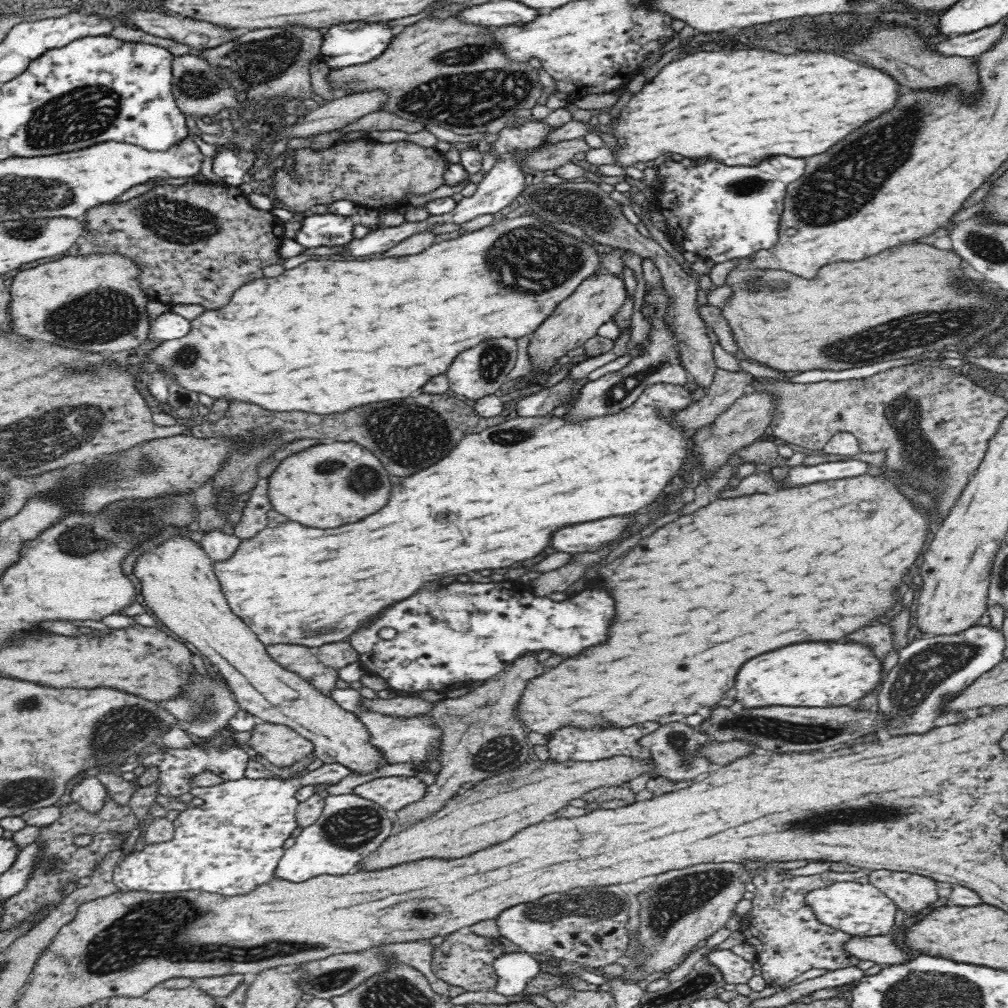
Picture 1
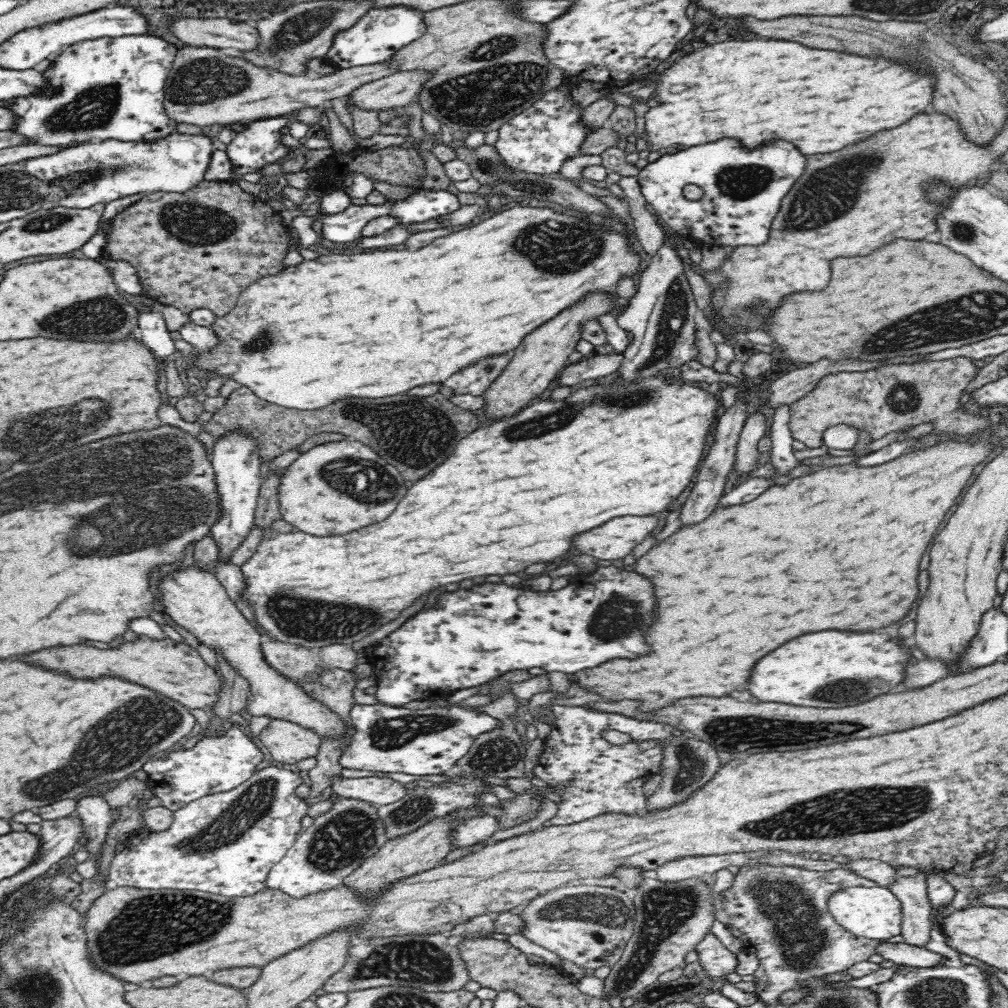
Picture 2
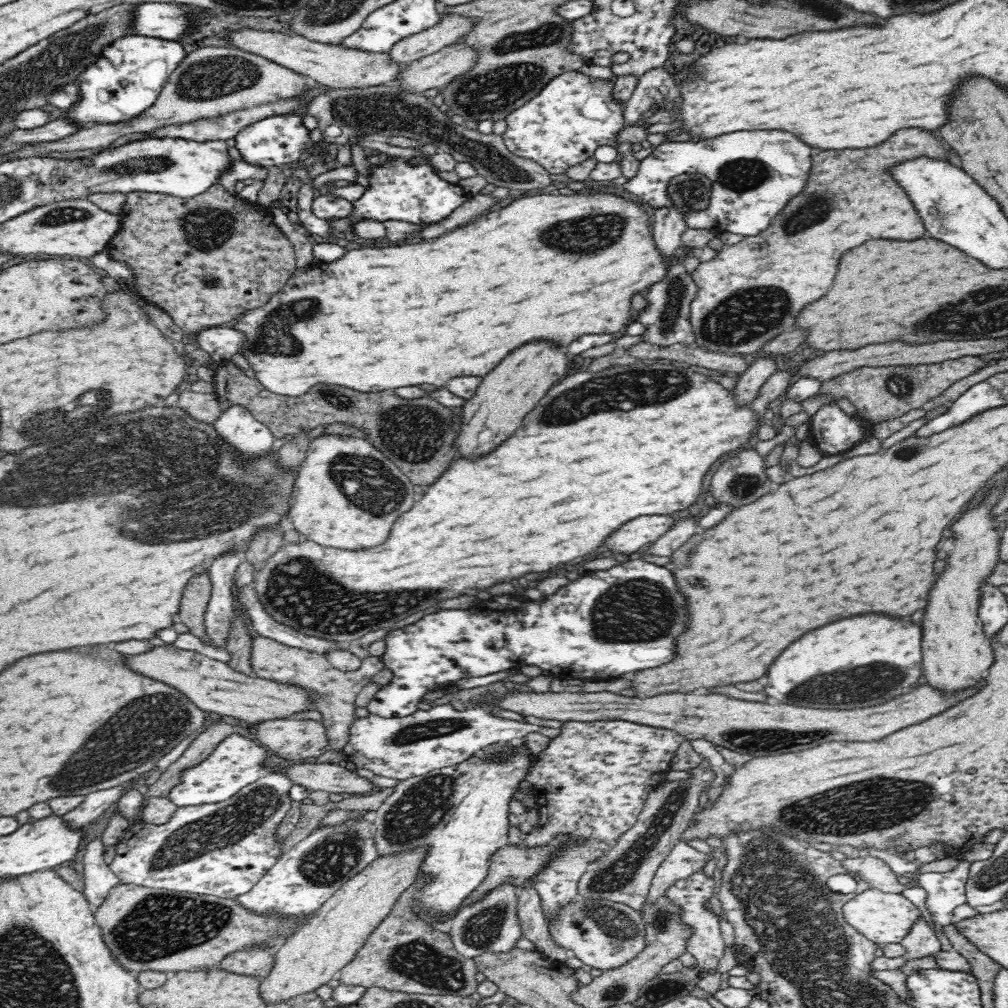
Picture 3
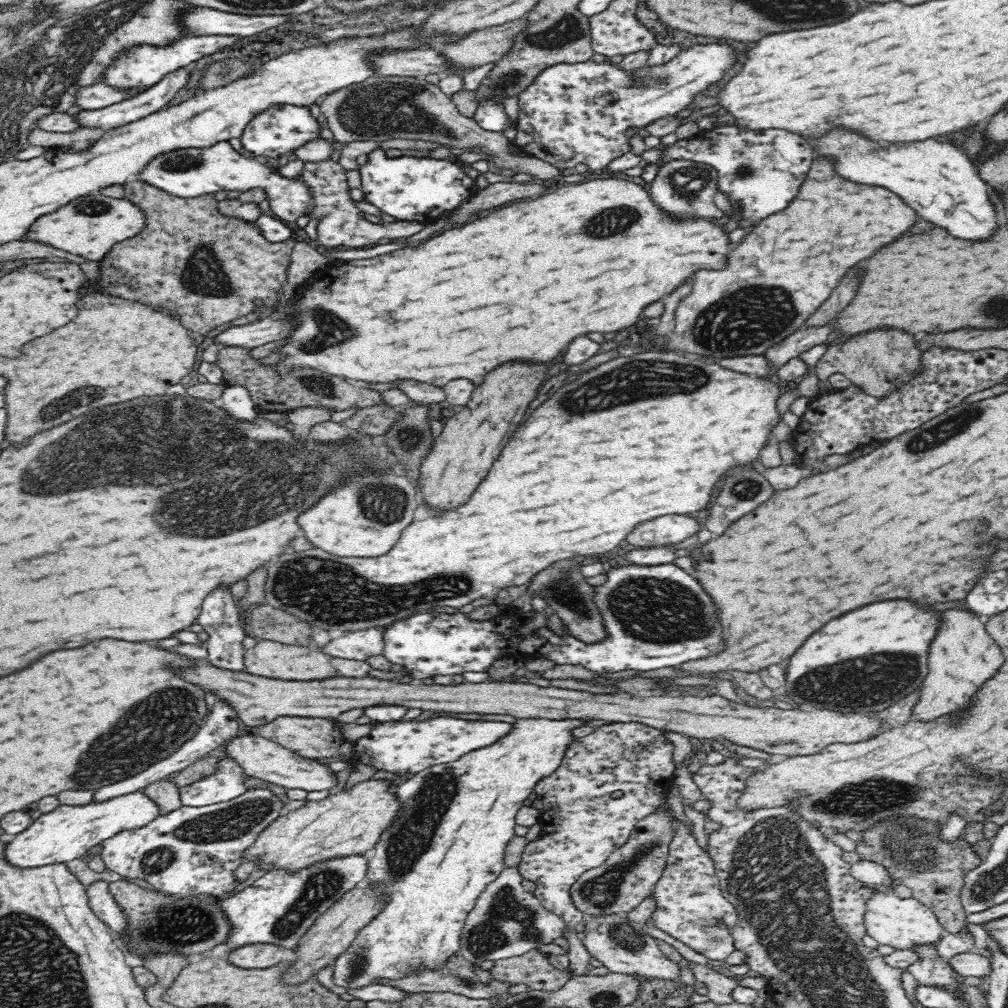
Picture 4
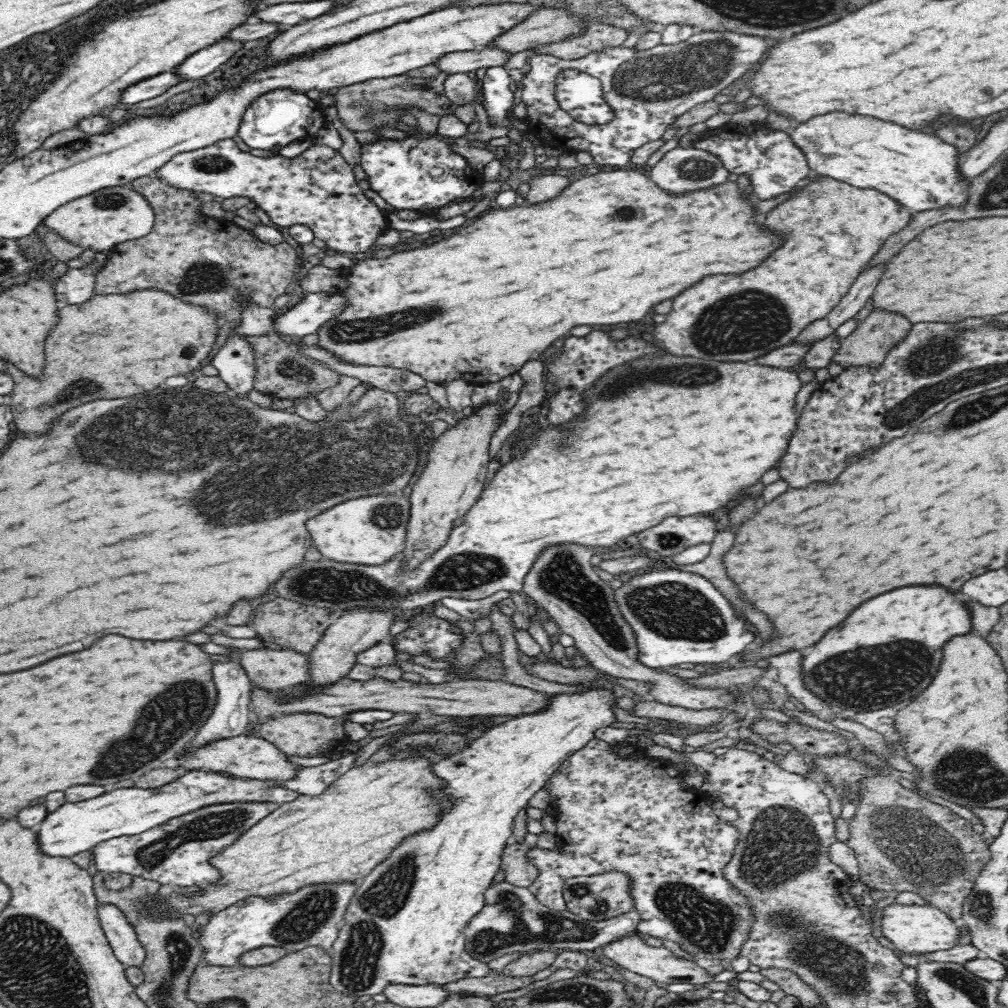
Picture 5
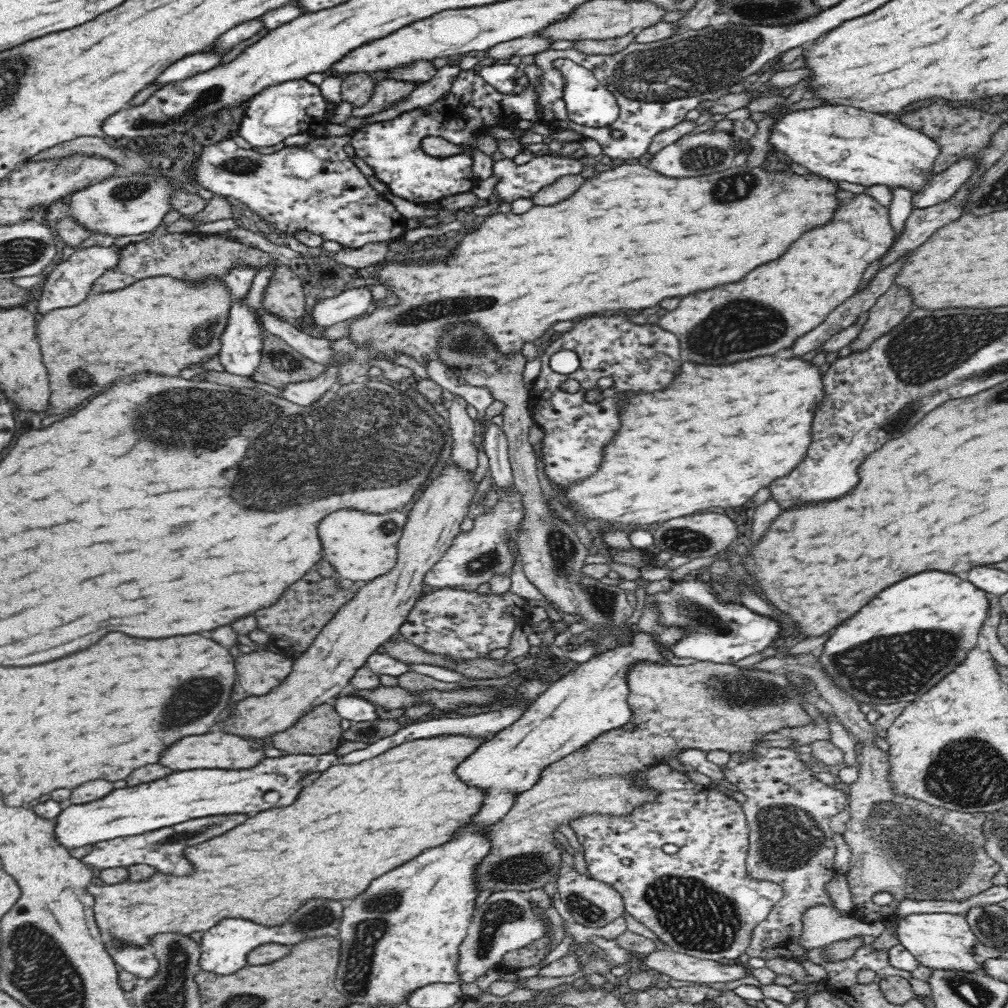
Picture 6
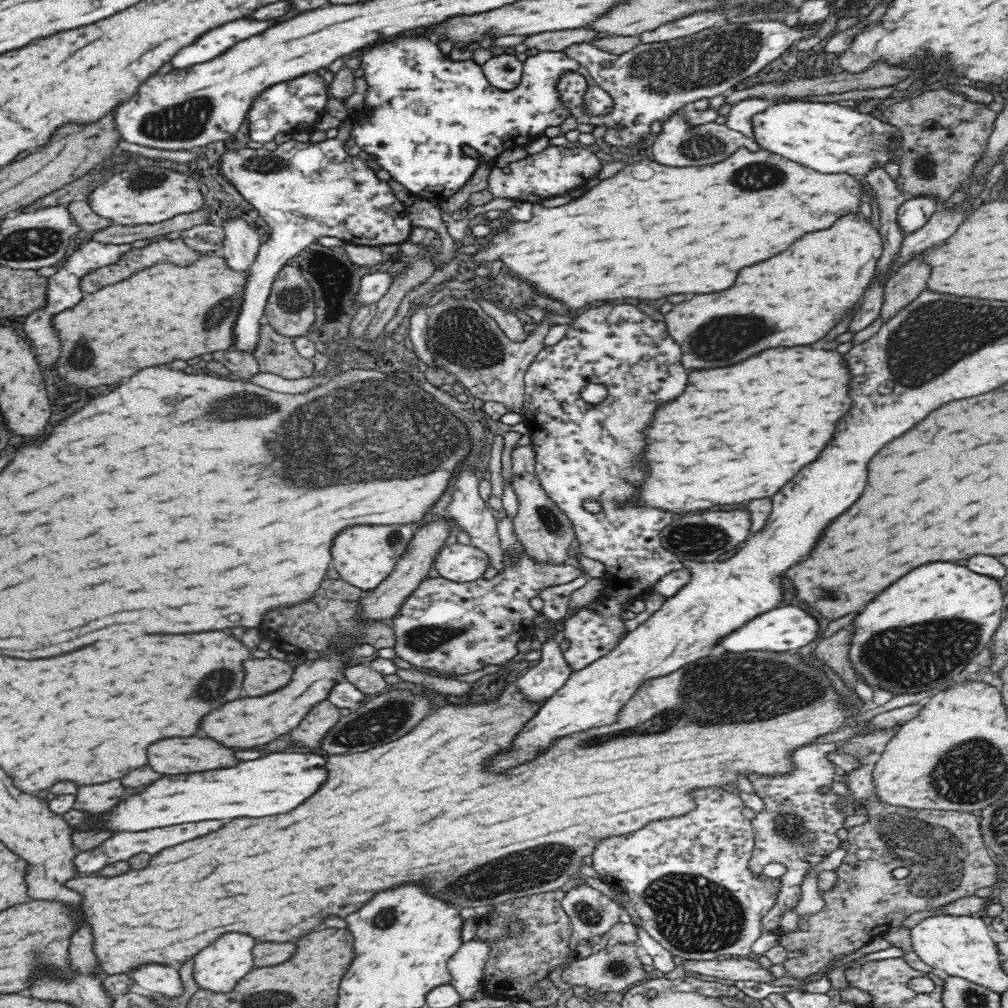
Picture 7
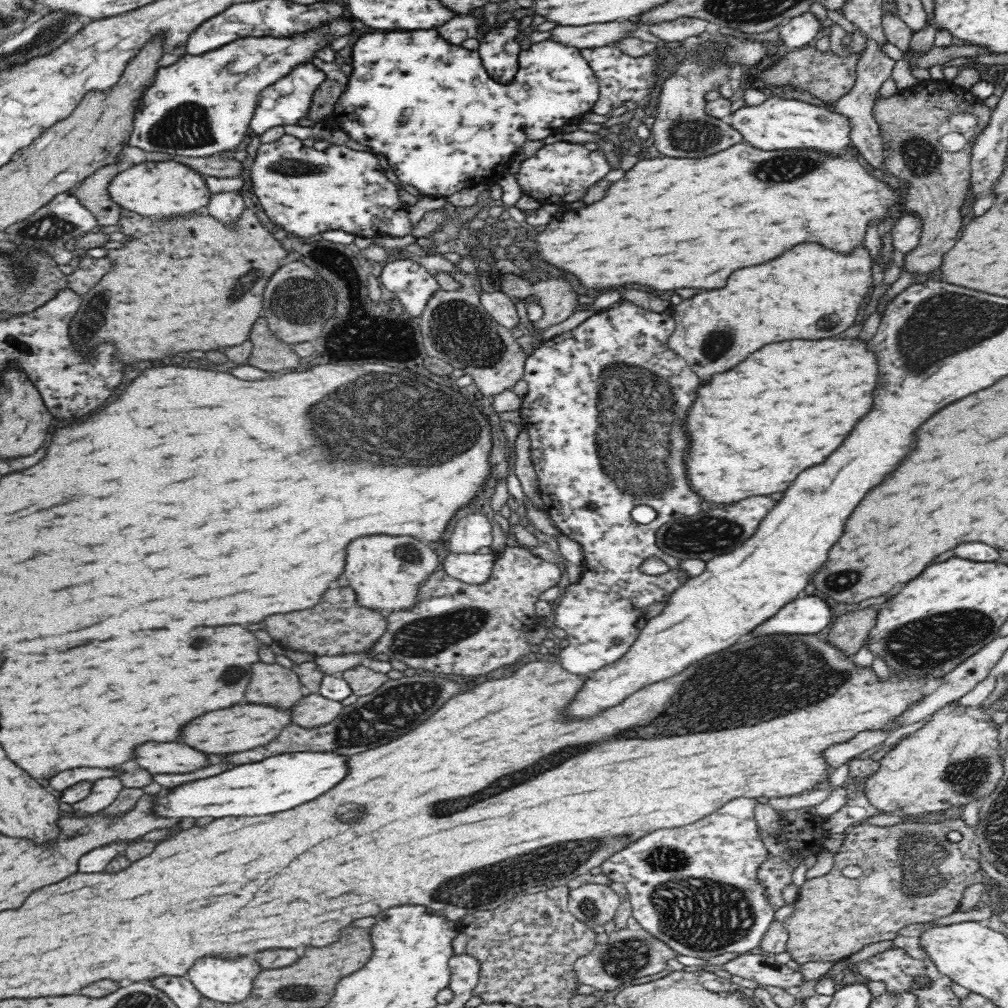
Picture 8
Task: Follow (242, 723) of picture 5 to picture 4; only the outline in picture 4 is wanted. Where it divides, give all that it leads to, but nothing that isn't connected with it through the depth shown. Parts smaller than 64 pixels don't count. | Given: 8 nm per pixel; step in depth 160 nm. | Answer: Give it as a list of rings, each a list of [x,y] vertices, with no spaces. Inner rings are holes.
[[[218,588],[212,590],[204,604],[202,604],[202,612],[198,616],[198,624],[202,626],[202,630],[210,637],[204,645],[208,649],[207,660],[216,665],[218,668],[225,668],[226,670],[244,671],[244,656],[242,642],[247,635],[247,630],[243,630],[241,626],[240,617],[238,617],[238,606],[232,600],[232,594],[228,588]],[[217,701],[212,708],[210,715],[207,716],[207,721],[201,725],[200,730],[188,741],[184,742],[182,746],[173,752],[169,758],[154,764],[154,766],[148,767],[144,772],[102,788],[97,788],[92,791],[92,801],[90,803],[101,803],[110,800],[111,798],[128,794],[134,791],[140,790],[153,782],[160,779],[166,779],[170,774],[180,772],[180,770],[187,768],[190,764],[193,764],[197,759],[207,756],[208,752],[216,750],[220,744],[227,744],[232,738],[235,738],[238,734],[240,720],[236,716],[236,711],[224,703],[224,701]]]

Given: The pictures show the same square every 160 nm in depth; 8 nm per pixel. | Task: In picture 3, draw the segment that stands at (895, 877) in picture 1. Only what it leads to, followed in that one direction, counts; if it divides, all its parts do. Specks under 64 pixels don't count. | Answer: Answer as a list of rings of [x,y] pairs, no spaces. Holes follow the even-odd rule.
[[[921,914],[918,920],[912,922],[912,926],[904,935],[901,944],[906,948],[906,957],[909,958],[931,956],[945,946],[945,942],[932,930]]]

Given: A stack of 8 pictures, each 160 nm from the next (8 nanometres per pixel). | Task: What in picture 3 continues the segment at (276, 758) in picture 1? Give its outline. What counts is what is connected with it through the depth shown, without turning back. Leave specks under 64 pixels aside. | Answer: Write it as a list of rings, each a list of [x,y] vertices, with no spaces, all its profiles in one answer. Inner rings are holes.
[[[298,718],[266,720],[258,723],[256,732],[258,742],[280,760],[316,759],[328,750],[326,727],[320,721]]]

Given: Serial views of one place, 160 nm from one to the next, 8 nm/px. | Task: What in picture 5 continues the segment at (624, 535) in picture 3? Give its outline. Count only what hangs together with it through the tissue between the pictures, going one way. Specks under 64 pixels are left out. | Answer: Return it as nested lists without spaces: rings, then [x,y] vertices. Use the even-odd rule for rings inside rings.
[[[670,516],[637,534],[639,544],[653,554],[672,556],[702,542],[710,542],[716,534],[716,524],[710,516]]]

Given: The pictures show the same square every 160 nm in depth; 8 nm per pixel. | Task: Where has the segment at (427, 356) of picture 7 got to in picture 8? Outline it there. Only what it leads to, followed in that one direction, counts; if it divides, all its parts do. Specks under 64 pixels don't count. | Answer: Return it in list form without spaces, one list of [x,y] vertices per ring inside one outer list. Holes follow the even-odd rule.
[[[396,259],[382,267],[376,283],[396,292],[411,317],[420,318],[430,298],[441,287],[427,269],[412,259]]]

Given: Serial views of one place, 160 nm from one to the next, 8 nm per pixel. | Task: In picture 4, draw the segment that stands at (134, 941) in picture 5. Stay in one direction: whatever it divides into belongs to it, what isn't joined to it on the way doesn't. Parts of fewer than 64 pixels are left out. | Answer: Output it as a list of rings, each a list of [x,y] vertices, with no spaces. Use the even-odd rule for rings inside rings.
[[[101,879],[95,880],[86,886],[86,894],[91,909],[105,922],[116,939],[126,928],[126,917],[109,891],[109,883]]]

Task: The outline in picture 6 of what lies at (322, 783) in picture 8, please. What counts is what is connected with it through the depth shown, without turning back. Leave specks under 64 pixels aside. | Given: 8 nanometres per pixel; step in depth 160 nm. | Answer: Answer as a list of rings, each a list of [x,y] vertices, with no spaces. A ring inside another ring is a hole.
[[[292,754],[281,758],[266,758],[260,766],[254,766],[250,770],[218,770],[218,768],[200,768],[200,770],[190,770],[190,772],[174,772],[162,780],[150,782],[150,784],[140,784],[134,788],[120,788],[109,792],[98,800],[92,800],[86,804],[72,804],[61,810],[60,814],[54,818],[54,838],[56,843],[65,849],[80,848],[87,844],[112,840],[118,837],[136,836],[143,832],[166,828],[190,818],[200,818],[200,816],[212,816],[212,814],[256,814],[274,806],[288,806],[294,802],[296,796],[302,789],[300,778],[311,770],[326,770],[334,765],[335,757],[329,755]],[[266,792],[278,792],[280,798],[278,802],[264,802]]]

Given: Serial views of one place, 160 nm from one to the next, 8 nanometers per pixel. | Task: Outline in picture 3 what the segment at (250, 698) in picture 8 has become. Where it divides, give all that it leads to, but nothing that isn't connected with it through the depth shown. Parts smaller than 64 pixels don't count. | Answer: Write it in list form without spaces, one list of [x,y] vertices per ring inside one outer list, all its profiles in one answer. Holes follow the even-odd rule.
[[[253,635],[252,668],[258,677],[294,686],[311,694],[310,703],[321,714],[321,723],[326,727],[328,750],[342,753],[350,738],[350,726],[356,719],[356,697],[370,682],[370,678],[384,669],[380,657],[368,656],[353,671],[344,672],[334,668],[327,658],[313,651],[290,647],[276,640]]]

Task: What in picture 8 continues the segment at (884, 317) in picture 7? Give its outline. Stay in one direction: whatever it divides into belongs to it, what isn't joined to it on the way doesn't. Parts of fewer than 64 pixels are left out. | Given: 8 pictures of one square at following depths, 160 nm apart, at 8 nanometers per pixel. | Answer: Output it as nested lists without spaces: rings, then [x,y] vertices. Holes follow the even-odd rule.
[[[932,80],[897,91],[890,98],[880,99],[877,96],[873,108],[884,142],[888,173],[904,181],[907,187],[904,201],[906,208],[921,217],[923,222],[919,243],[910,252],[904,253],[903,257],[902,270],[914,275],[914,281],[910,285],[936,281],[936,274],[933,272],[941,268],[943,256],[956,244],[958,232],[961,232],[960,228],[963,228],[966,221],[961,215],[961,207],[969,190],[975,137],[990,122],[993,111],[978,97],[970,95],[968,90],[960,89],[954,84],[951,88],[926,88],[925,85],[930,82]],[[958,112],[973,114],[977,124],[974,136],[960,152],[948,152],[941,145],[938,129]]]

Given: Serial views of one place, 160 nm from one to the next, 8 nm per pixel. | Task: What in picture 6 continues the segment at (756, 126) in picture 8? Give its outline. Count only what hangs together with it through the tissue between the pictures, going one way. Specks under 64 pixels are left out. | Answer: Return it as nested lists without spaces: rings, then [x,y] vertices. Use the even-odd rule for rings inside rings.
[[[820,106],[812,110],[799,110],[780,117],[772,129],[770,145],[776,147],[794,163],[808,168],[810,173],[838,182],[861,184],[865,188],[884,185],[892,189],[907,188],[912,196],[932,182],[936,176],[934,165],[940,156],[940,145],[923,132],[910,128],[899,120],[890,120],[880,114],[862,112],[844,106]]]

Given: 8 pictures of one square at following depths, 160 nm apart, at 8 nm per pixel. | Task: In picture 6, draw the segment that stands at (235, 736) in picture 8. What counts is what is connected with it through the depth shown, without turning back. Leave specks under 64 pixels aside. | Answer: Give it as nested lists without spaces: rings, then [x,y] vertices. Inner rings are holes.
[[[454,463],[445,464],[440,474],[422,490],[408,512],[402,536],[397,544],[396,564],[382,576],[377,576],[369,583],[359,586],[356,594],[340,607],[334,618],[316,636],[312,645],[299,658],[296,658],[292,672],[283,680],[283,684],[265,696],[250,696],[238,702],[232,716],[226,722],[222,722],[220,728],[224,732],[232,732],[232,734],[248,739],[266,738],[266,736],[290,728],[300,716],[304,716],[316,706],[331,703],[350,688],[351,678],[356,671],[367,665],[368,658],[376,653],[379,646],[383,646],[400,632],[409,612],[423,595],[425,574],[440,560],[441,556],[453,545],[453,540],[461,533],[460,524],[466,518],[468,509],[474,502],[473,499],[478,492],[477,485],[474,472],[468,472]]]

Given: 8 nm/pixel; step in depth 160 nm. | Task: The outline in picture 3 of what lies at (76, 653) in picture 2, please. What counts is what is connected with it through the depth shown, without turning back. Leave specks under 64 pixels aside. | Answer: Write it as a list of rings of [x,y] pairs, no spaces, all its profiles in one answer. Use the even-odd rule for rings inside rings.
[[[172,644],[156,646],[144,654],[128,656],[126,666],[142,676],[168,684],[204,712],[226,714],[226,716],[242,720],[243,724],[286,719],[286,716],[292,717],[292,714],[296,712],[314,709],[313,704],[310,703],[311,694],[300,688],[236,672],[224,662],[212,660],[196,651],[180,650]]]

